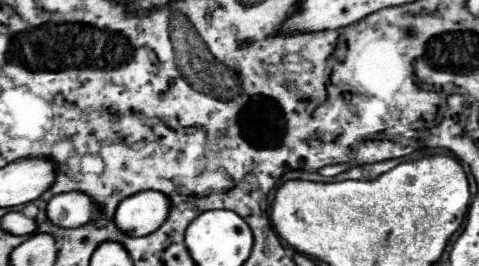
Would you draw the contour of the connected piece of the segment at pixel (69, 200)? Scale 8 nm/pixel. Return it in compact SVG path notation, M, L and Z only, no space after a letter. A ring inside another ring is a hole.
M61 193L47 201L47 219L57 227L79 227L91 221L91 201L83 193Z

